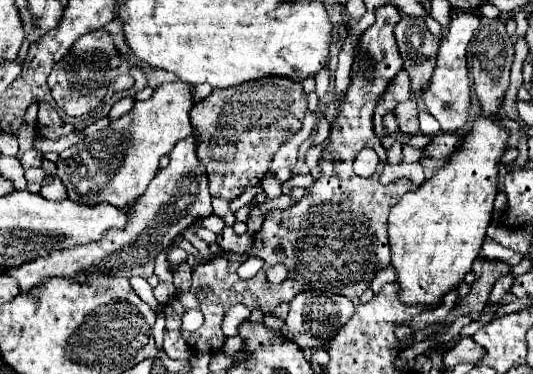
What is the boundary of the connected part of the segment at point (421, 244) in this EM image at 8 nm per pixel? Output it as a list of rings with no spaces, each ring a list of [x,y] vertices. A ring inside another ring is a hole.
[[[480,116],[460,150],[452,154],[450,164],[438,170],[436,176],[426,180],[416,192],[404,194],[390,210],[390,264],[398,276],[400,302],[406,302],[406,306],[438,306],[442,296],[458,288],[472,270],[490,224],[498,190],[496,176],[506,140],[508,130],[496,124],[496,116]]]

